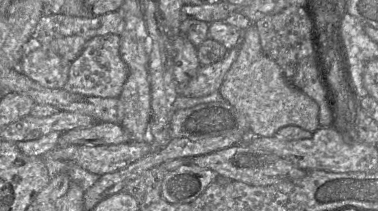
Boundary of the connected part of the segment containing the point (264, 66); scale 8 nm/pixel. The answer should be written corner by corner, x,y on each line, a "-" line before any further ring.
254,24
242,31
239,54
226,73
218,92
245,116
249,123
249,136
275,136
279,129
289,125
311,133
320,128
318,104
290,84
277,63
264,53

